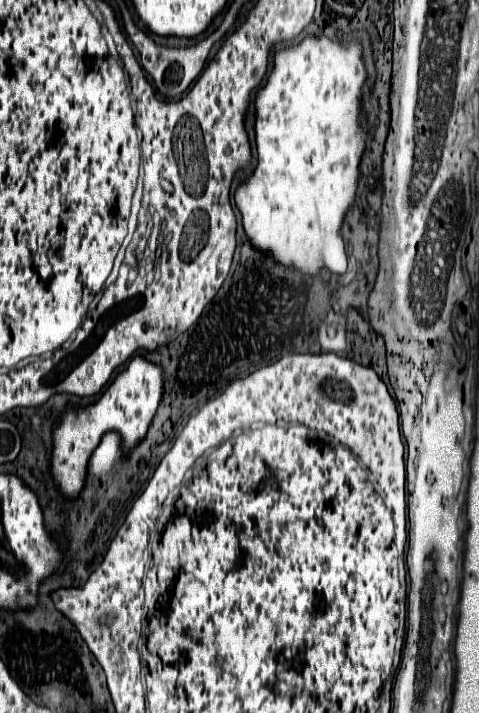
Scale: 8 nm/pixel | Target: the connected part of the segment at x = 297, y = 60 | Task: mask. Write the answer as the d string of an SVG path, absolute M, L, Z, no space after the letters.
M306 37L302 43L284 49L276 53L274 59L274 71L268 77L268 83L258 91L256 95L256 149L258 149L258 165L254 173L246 179L244 185L236 191L236 205L242 213L244 231L250 239L250 243L262 251L270 251L274 259L282 261L284 265L292 265L302 273L316 275L322 267L330 269L332 273L344 273L346 271L346 253L344 253L344 241L340 237L340 225L344 219L344 213L354 203L356 195L356 181L358 181L358 163L366 145L366 125L360 121L360 97L362 97L362 85L366 79L364 63L362 63L362 49L358 43L336 43L326 37Z

